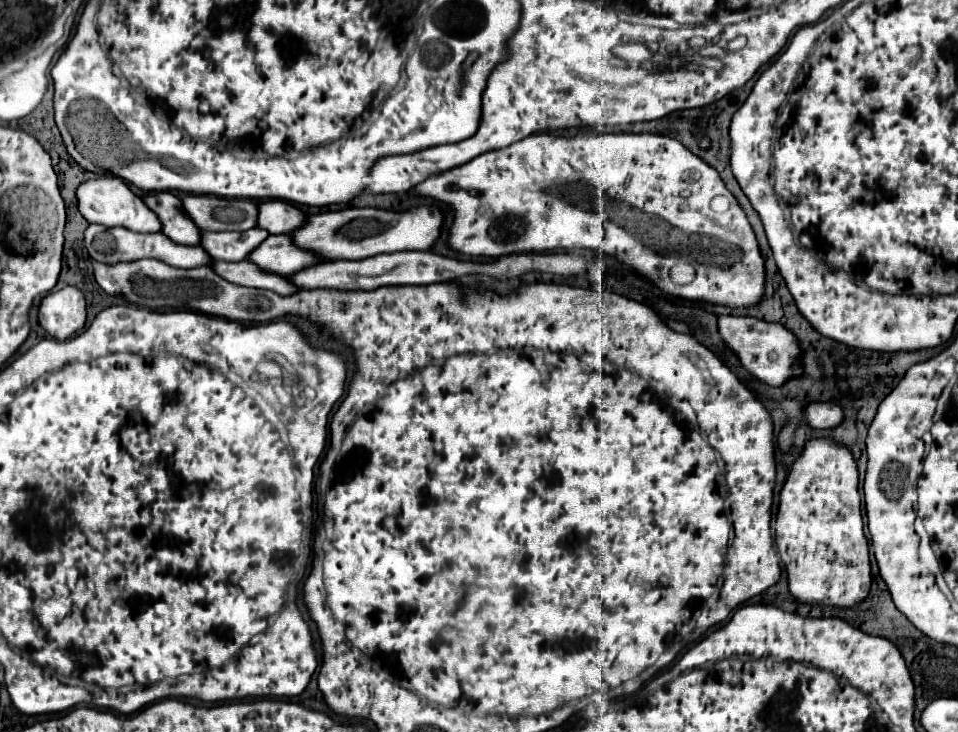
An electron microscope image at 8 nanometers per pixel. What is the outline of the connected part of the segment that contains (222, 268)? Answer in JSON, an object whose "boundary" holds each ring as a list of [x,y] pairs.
{"boundary":[[[213,259],[211,261],[211,269],[215,273],[219,273],[219,277],[223,277],[225,281],[231,281],[235,285],[255,287],[255,289],[271,289],[271,291],[275,291],[279,295],[295,293],[295,287],[293,285],[287,285],[287,279],[285,277],[275,275],[275,273],[265,273],[265,271],[257,269],[249,261],[227,263],[227,261]]]}

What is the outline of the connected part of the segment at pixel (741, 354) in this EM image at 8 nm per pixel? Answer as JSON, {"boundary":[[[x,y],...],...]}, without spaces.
{"boundary":[[[727,315],[727,317],[719,319],[719,335],[725,341],[725,345],[741,359],[741,365],[753,377],[757,377],[759,381],[763,381],[767,385],[779,387],[789,377],[801,373],[799,343],[797,343],[795,335],[779,323],[767,323],[767,321],[759,321],[759,319],[753,319],[753,317]]]}

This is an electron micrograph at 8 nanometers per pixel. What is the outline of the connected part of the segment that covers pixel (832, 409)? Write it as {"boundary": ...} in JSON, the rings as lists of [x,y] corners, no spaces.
{"boundary":[[[815,401],[815,403],[805,405],[803,413],[805,413],[807,423],[815,429],[833,429],[835,425],[839,425],[843,421],[843,411],[835,403]]]}

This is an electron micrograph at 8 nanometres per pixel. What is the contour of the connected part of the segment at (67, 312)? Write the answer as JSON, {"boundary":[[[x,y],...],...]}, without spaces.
{"boundary":[[[63,287],[41,299],[39,323],[55,339],[69,339],[85,325],[85,317],[85,297],[77,287]]]}

